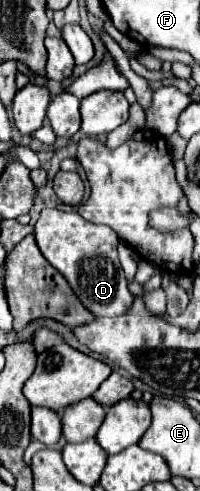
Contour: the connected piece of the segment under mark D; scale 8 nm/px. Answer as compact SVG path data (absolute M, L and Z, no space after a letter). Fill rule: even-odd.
M44 208L40 212L40 218L36 222L36 242L40 252L44 254L44 258L68 280L68 284L72 286L74 294L80 298L80 302L94 314L94 316L122 316L124 312L128 312L128 308L132 306L134 296L130 294L128 286L126 286L126 278L124 278L124 270L120 266L118 260L118 234L108 228L108 226L96 226L88 220L84 220L78 212L62 212L62 210L50 210Z

